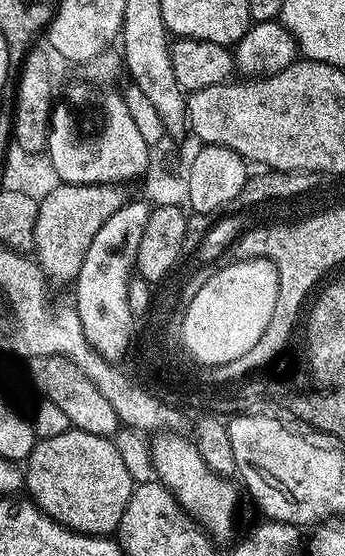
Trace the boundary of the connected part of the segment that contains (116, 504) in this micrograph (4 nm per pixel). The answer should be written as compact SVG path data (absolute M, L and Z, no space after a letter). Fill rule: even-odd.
M72 429L68 433L60 433L60 437L37 440L32 453L24 460L24 487L25 490L30 490L28 495L34 506L60 526L67 527L69 531L78 531L81 535L106 537L117 532L120 517L135 486L120 453L116 453L113 438L105 435L93 435Z

